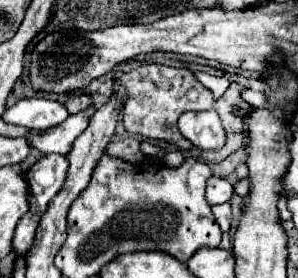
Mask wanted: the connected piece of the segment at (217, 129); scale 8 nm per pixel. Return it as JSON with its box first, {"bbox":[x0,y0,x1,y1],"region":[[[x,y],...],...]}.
{"bbox":[179,112,225,148],"region":[[[185,112],[179,118],[181,134],[199,148],[221,148],[225,132],[221,120],[213,112]]]}

